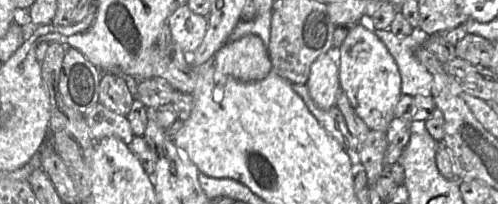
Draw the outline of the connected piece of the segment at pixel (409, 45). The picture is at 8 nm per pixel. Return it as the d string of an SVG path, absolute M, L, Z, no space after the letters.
M414 27L411 35L398 37L389 29L375 29L374 33L385 44L394 58L401 76L401 93L415 96L431 95L433 76L416 57L418 47L424 45L428 34Z

